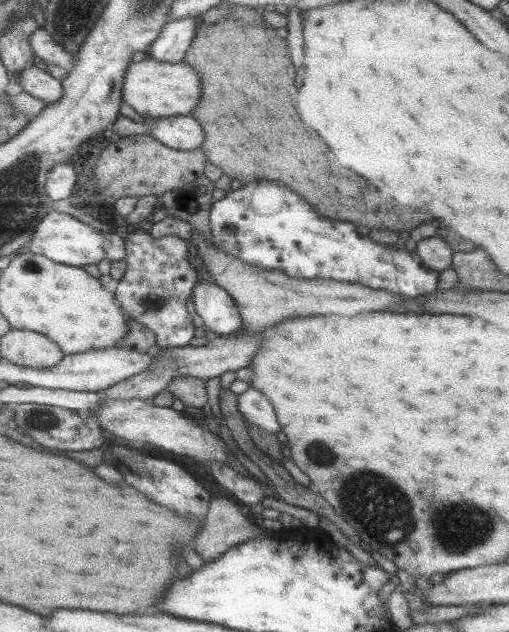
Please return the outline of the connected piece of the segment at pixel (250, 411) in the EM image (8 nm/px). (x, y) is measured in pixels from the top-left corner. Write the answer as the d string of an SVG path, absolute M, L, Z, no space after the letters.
M249 387L237 395L236 403L246 425L254 425L262 433L277 434L280 430L271 403L260 391Z

